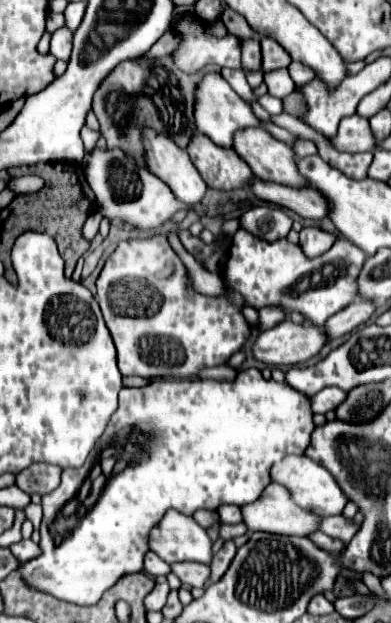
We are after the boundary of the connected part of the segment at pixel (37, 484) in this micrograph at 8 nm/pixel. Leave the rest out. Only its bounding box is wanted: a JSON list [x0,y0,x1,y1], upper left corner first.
[16,465,62,495]

